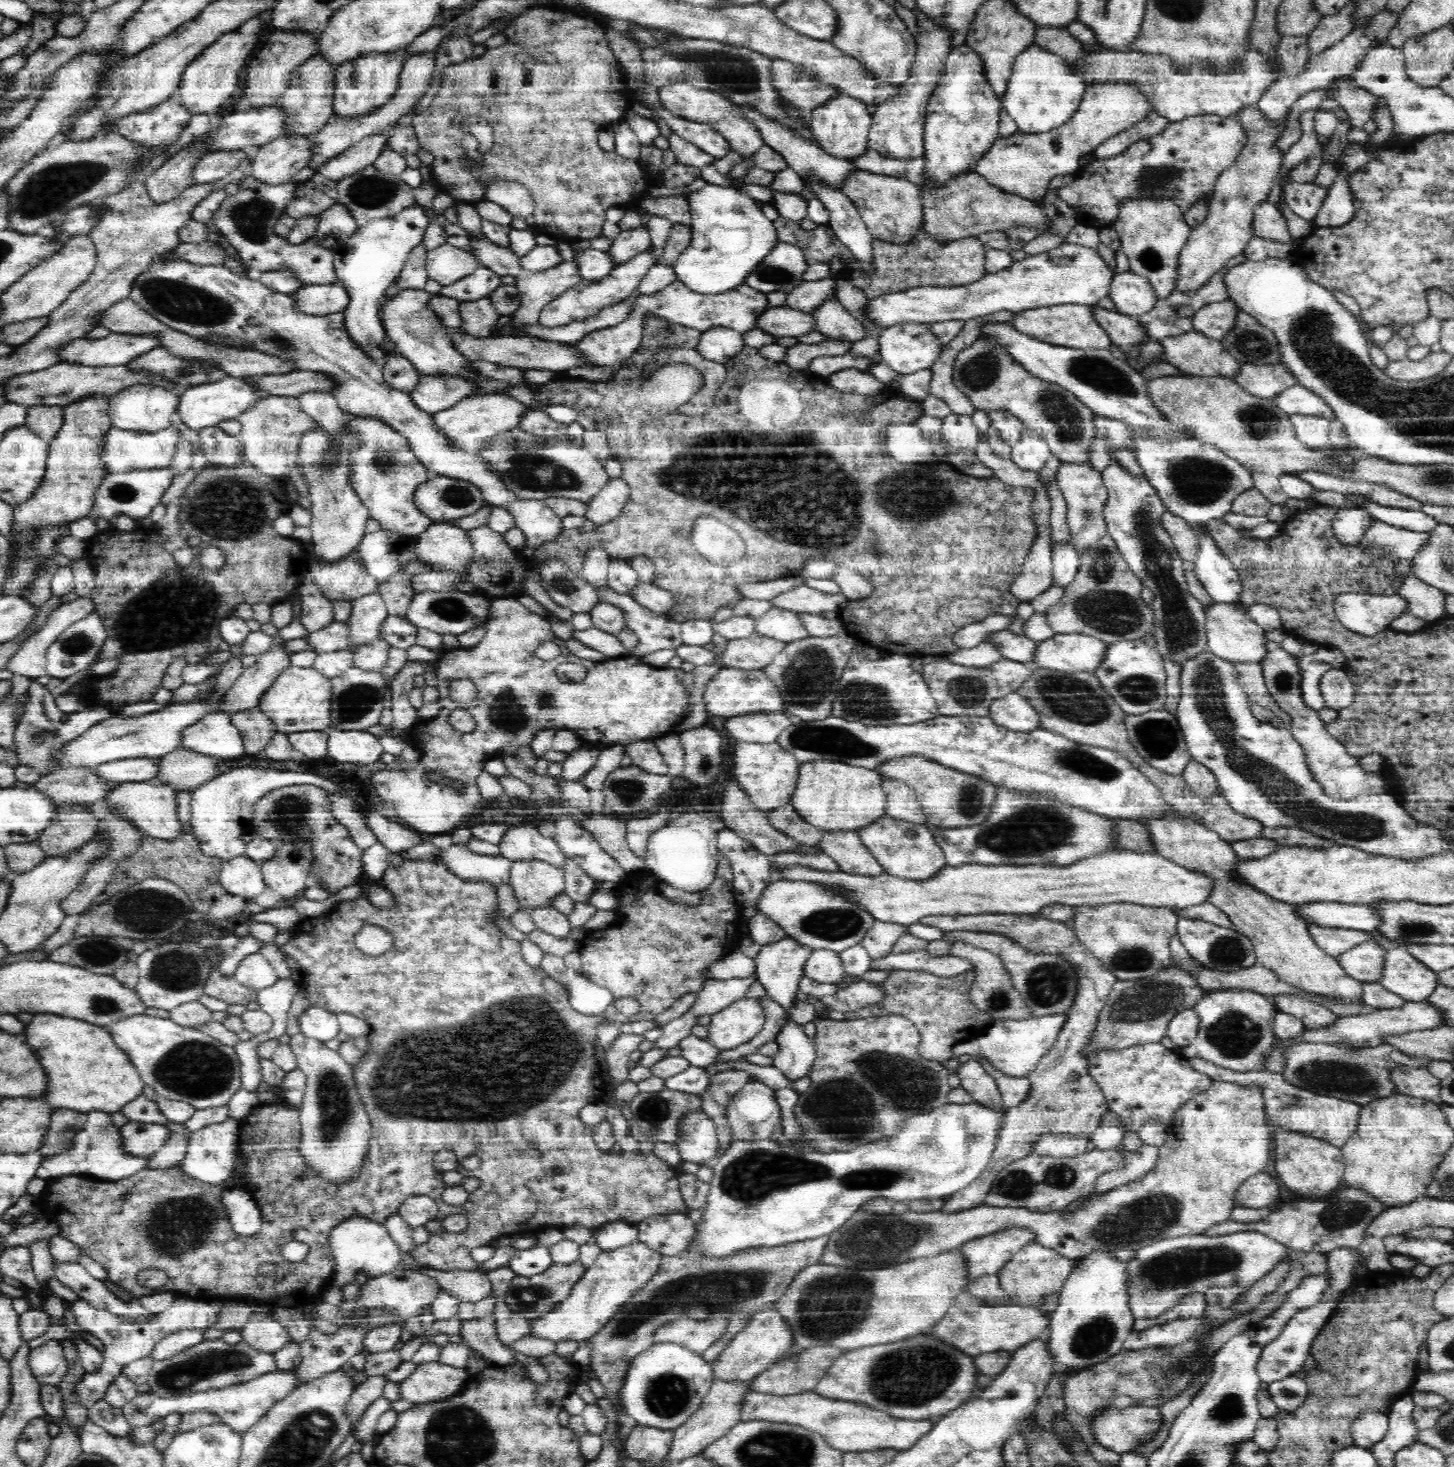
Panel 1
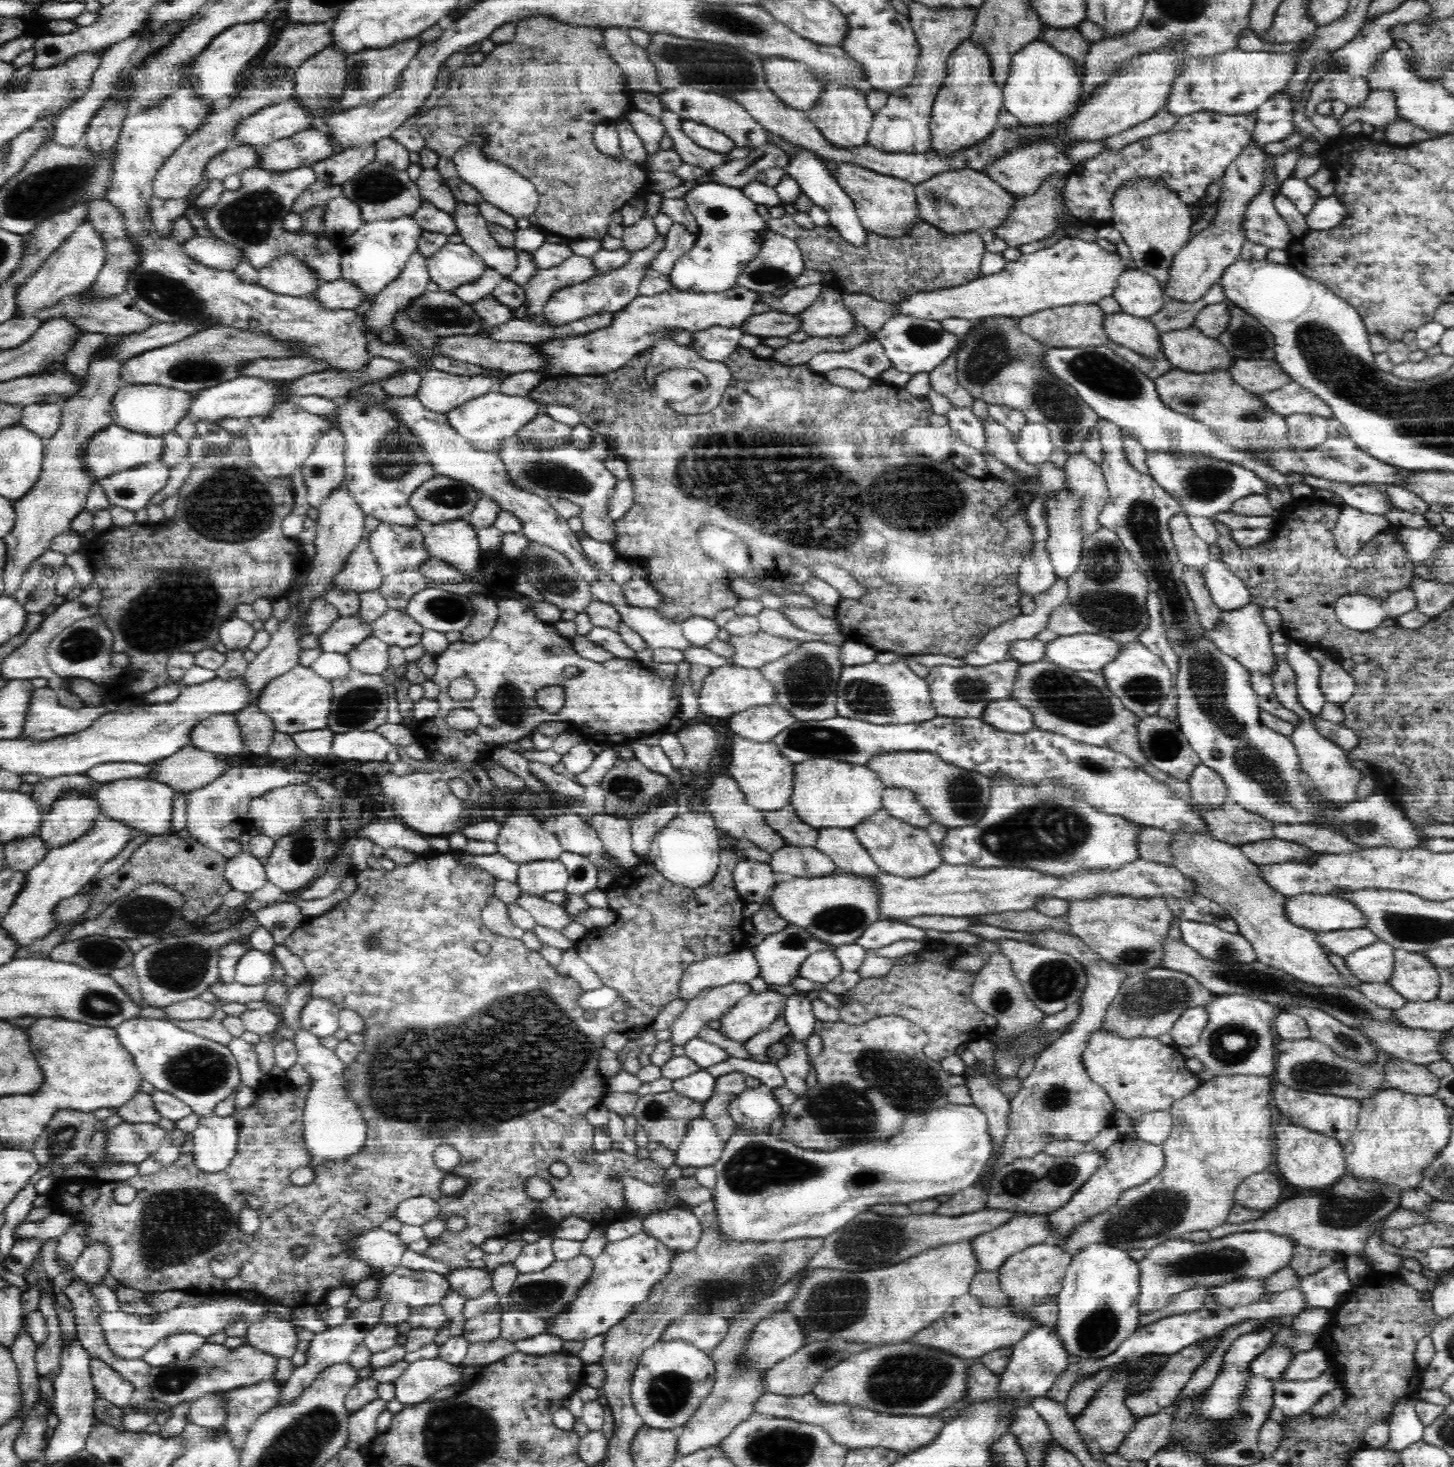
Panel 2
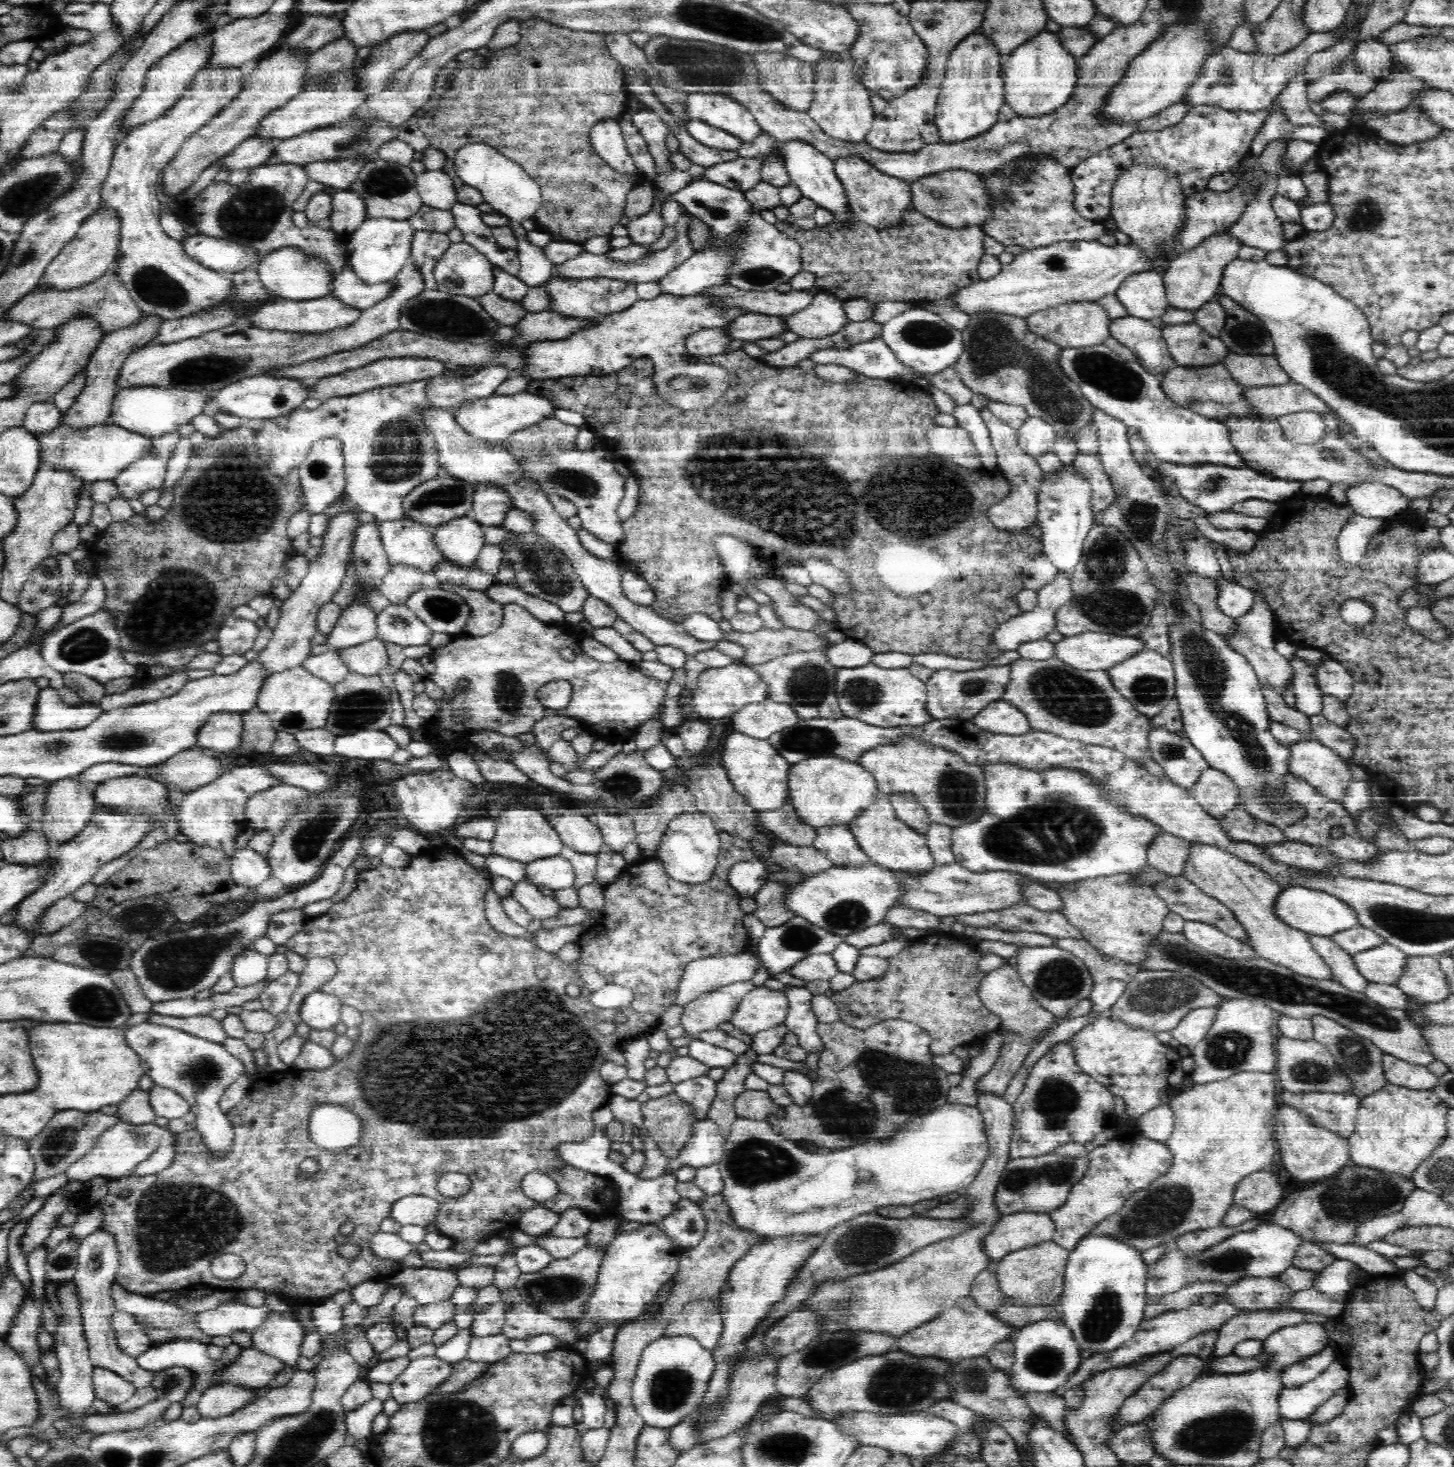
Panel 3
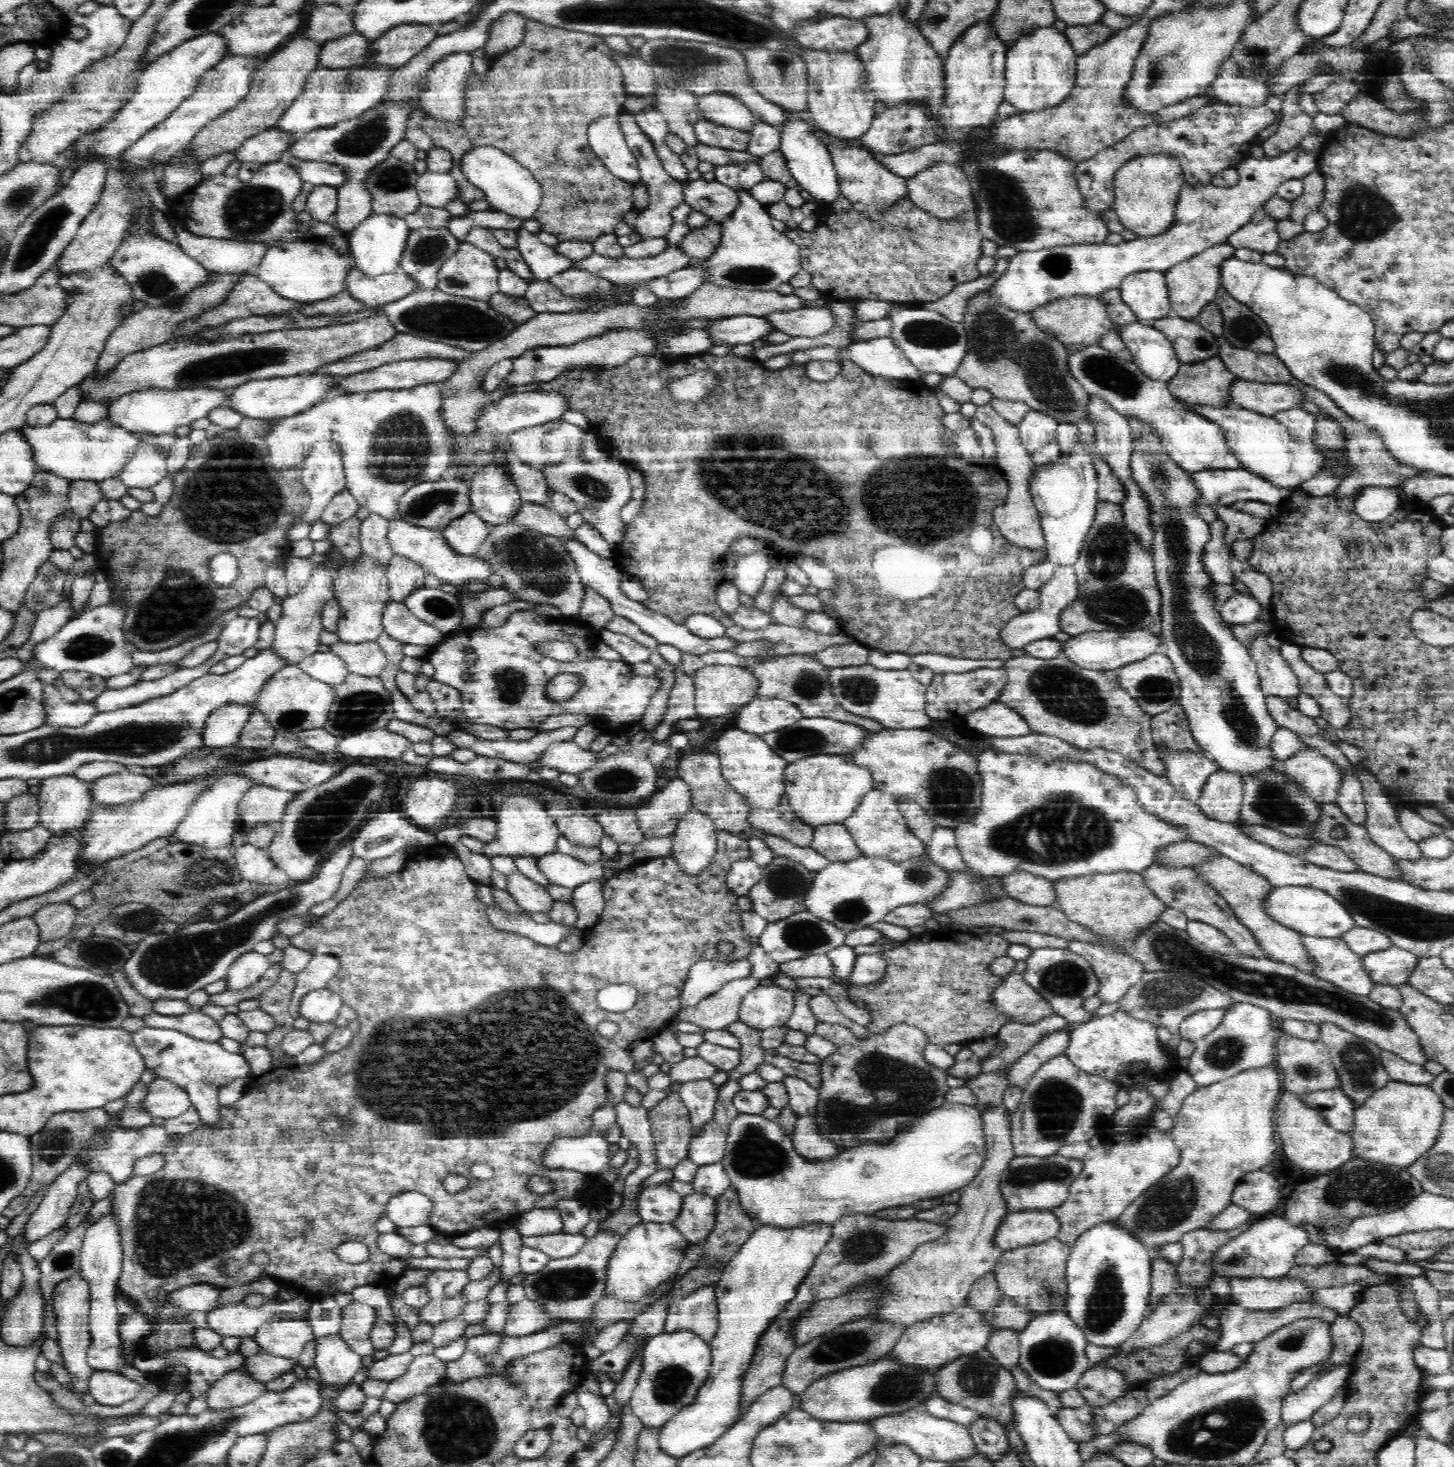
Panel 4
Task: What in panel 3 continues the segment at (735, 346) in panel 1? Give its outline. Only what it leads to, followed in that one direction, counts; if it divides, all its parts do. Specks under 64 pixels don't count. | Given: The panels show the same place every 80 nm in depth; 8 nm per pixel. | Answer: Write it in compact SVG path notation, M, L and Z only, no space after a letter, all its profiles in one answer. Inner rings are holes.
M706 328L689 334L684 340L684 346L692 356L712 358L724 354L732 339L722 328Z

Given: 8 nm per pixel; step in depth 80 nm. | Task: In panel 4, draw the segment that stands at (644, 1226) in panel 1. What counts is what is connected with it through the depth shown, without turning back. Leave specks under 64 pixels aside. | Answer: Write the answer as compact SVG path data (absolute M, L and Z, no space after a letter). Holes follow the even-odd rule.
M696 1192L684 1196L682 1208L671 1225L683 1234L690 1244L696 1244L710 1234L715 1223L716 1211L716 1196Z

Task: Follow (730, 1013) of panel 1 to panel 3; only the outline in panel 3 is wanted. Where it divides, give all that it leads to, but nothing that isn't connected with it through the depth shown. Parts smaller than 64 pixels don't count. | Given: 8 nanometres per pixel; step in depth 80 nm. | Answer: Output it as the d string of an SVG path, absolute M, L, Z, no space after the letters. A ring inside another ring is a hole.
M755 986L742 998L729 1022L740 1032L754 1036L785 1023L788 1010L788 998L784 991Z

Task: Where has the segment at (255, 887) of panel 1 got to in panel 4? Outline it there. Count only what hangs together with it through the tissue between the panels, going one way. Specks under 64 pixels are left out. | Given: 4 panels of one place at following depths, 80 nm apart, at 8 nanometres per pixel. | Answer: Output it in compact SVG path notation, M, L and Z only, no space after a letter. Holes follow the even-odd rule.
M250 843L236 849L235 859L237 869L242 872L242 878L251 883L266 881L275 866L266 849L256 848Z

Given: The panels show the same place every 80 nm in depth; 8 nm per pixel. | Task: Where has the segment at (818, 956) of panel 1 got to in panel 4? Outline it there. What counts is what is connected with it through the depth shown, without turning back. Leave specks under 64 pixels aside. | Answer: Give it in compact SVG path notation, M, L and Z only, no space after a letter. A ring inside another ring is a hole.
M827 953L806 955L798 960L782 962L779 972L787 974L790 978L804 977L834 977L834 963Z

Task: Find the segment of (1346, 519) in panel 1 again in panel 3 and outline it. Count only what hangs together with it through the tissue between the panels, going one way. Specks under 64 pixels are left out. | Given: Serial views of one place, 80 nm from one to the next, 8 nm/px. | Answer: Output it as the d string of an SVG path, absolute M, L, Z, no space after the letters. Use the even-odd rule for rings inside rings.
M1356 514L1356 520L1350 526L1345 527L1339 535L1339 556L1344 563L1356 565L1367 554L1370 536L1384 527L1384 522L1388 521L1380 518L1365 518Z

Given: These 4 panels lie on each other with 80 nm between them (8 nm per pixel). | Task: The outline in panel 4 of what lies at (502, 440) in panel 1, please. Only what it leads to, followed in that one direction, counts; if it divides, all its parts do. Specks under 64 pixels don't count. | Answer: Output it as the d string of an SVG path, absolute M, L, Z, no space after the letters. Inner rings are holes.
M605 452L602 458L588 461L580 455L568 457L558 465L547 466L540 470L547 480L547 489L563 492L578 507L578 513L586 523L596 527L596 531L611 545L616 546L624 538L625 523L621 519L621 510L632 496L627 467L612 454Z

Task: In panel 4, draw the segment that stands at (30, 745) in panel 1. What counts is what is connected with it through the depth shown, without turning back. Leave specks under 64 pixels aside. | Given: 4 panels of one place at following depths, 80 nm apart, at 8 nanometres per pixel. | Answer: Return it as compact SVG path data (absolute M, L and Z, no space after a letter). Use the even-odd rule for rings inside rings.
M54 684L44 685L43 694L46 718L50 726L82 726L99 710L93 702L66 702Z

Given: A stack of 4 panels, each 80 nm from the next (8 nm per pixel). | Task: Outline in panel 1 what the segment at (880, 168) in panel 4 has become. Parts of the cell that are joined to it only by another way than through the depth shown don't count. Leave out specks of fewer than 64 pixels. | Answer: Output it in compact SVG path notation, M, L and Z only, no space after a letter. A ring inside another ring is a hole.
M856 170L842 186L843 193L851 198L873 238L884 239L888 243L906 243L923 227L924 213L918 185L902 178Z

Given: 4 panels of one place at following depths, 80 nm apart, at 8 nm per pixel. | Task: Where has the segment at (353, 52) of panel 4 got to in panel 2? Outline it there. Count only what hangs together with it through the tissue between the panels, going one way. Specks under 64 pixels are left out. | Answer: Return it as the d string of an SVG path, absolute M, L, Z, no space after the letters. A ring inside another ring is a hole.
M328 46L295 69L296 80L294 80L294 94L292 94L291 98L295 98L302 107L306 107L316 117L309 130L323 127L329 105L343 91L347 73L346 58L348 57L344 51Z

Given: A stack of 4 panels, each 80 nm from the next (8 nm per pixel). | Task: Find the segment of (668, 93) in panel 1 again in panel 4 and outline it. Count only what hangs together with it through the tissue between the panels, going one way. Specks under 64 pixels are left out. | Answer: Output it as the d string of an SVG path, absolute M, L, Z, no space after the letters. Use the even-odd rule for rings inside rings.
M722 92L698 96L700 117L722 126L740 128L753 133L755 117L748 107L734 96Z

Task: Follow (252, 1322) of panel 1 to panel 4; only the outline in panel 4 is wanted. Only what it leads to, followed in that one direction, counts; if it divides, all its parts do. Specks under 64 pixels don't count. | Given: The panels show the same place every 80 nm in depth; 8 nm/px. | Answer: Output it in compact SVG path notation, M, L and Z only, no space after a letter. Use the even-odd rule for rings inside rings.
M292 1317L270 1319L260 1326L254 1336L262 1351L296 1360L294 1373L298 1379L306 1377L306 1369L298 1363L298 1356L304 1350L304 1346L314 1338L307 1319Z

